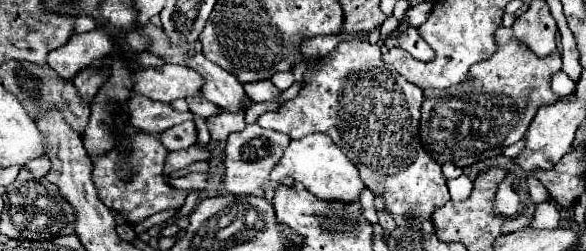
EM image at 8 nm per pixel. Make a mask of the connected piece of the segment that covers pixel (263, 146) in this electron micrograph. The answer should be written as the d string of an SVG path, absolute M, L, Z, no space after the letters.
M248 124L242 132L234 132L228 136L226 142L226 176L224 184L230 194L262 194L266 190L276 190L282 182L272 182L270 172L274 166L280 162L284 150L290 144L290 136L276 132L276 130L266 130L260 128L258 124Z

